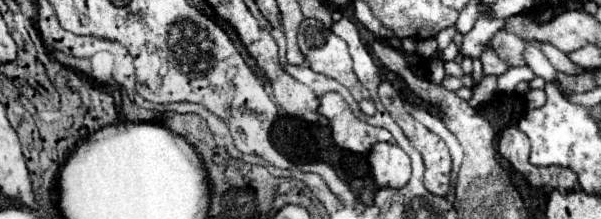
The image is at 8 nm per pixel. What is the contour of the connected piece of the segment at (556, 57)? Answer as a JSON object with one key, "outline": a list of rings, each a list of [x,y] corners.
{"outline":[[[541,43],[541,49],[543,49],[543,53],[545,53],[549,63],[551,63],[557,71],[563,71],[563,73],[567,73],[567,75],[575,75],[575,73],[585,71],[585,69],[577,67],[575,63],[571,63],[571,61],[567,59],[567,55],[553,47],[553,45]]]}

